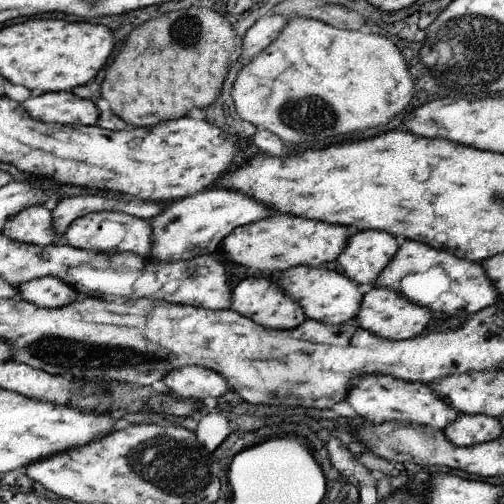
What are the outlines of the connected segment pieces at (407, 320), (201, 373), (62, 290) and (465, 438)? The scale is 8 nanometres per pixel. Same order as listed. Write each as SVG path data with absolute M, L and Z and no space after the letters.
M373 288L363 296L361 308L359 308L359 312L353 320L357 322L359 328L369 330L375 336L381 336L383 340L389 340L389 342L395 340L397 342L397 340L403 340L403 338L417 336L425 328L425 324L429 322L429 314L433 314L429 308L421 308L417 304L411 304L407 298L403 298L395 290Z
M201 366L177 368L163 378L163 384L175 398L181 398L181 400L193 398L193 402L203 402L203 398L207 396L219 398L229 388L221 374Z
M37 278L17 286L17 298L39 308L55 310L81 298L81 294L77 294L67 282L59 278Z
M457 414L457 418L443 428L443 434L455 446L469 448L469 446L491 442L491 440L503 436L503 428L501 428L499 420L491 418L491 416Z

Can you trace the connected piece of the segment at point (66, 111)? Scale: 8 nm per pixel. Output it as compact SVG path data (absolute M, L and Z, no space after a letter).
M71 92L35 94L27 98L23 106L29 108L29 116L37 116L37 120L59 124L95 124L101 114L95 102L77 98Z

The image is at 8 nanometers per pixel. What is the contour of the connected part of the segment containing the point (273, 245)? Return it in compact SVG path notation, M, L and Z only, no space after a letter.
M273 214L233 230L229 236L221 240L219 246L231 264L245 266L249 274L257 272L257 274L269 276L273 272L283 272L295 266L321 268L321 264L335 262L337 256L341 256L341 252L347 246L345 238L347 238L347 232L341 226L293 218L287 214Z

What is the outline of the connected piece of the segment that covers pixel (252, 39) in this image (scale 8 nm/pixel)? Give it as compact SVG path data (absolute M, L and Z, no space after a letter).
M269 14L267 18L259 18L243 36L241 42L241 58L245 58L247 62L251 58L255 58L257 54L261 54L261 50L265 50L275 38L277 34L281 34L281 28L287 24L287 20L283 16L273 16Z

